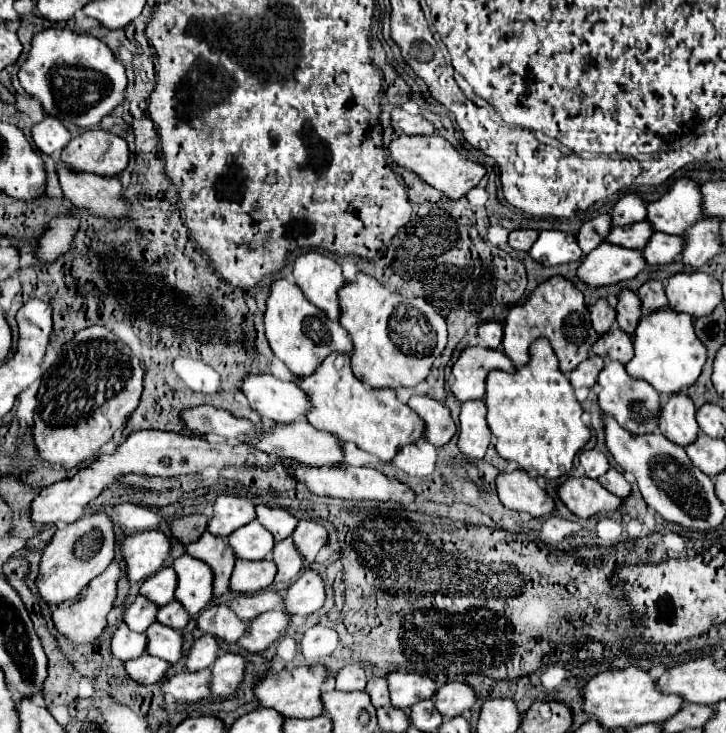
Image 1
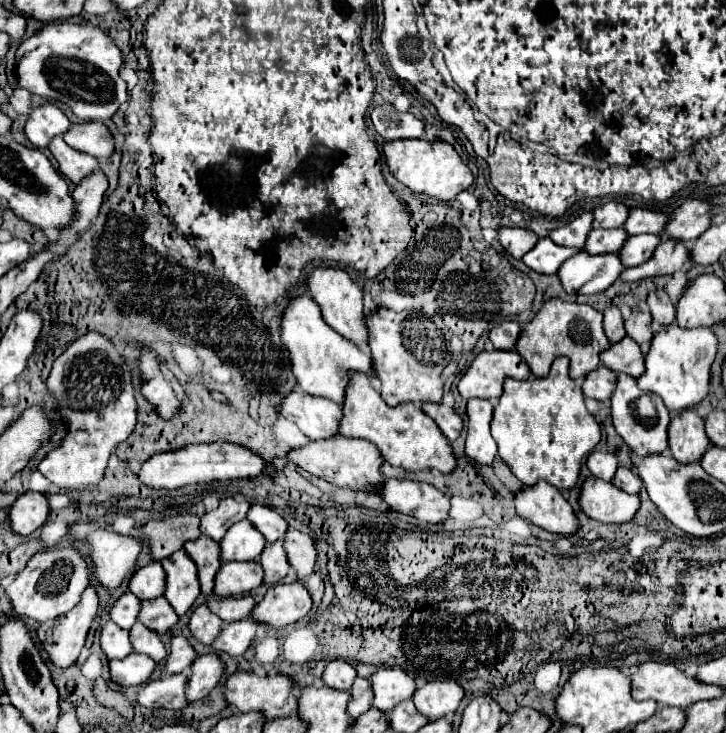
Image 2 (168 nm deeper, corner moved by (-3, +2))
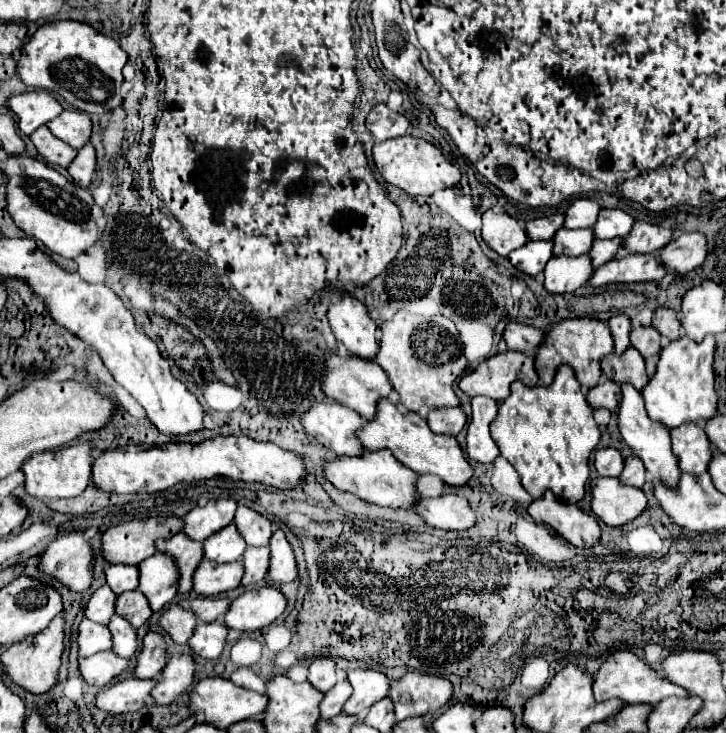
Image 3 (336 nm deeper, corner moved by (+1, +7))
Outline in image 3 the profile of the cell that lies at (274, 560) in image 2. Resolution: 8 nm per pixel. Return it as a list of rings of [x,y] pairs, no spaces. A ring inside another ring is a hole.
[[[246,548],[242,556],[244,564],[244,576],[242,576],[242,586],[254,586],[264,580],[270,564],[270,550],[264,548]]]

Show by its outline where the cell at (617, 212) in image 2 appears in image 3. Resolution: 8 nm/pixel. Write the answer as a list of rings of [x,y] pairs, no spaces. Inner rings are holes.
[[[578,198],[564,214],[564,228],[592,228],[600,206],[590,198]]]

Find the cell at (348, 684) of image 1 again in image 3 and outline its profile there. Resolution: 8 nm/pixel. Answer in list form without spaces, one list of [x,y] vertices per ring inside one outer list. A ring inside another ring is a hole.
[[[314,658],[308,668],[308,682],[320,692],[328,692],[336,684],[334,660],[332,658]]]

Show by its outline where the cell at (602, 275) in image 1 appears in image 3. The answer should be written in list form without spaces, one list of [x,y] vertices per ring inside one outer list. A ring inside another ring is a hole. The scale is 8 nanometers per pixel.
[[[582,254],[576,258],[570,258],[570,256],[552,258],[544,268],[544,288],[550,294],[574,292],[590,280],[592,272],[594,268],[590,264],[588,254]]]

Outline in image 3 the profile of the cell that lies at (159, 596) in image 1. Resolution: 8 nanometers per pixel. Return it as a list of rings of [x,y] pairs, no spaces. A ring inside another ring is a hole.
[[[124,564],[106,566],[104,574],[106,574],[106,584],[112,590],[116,590],[116,594],[138,588],[138,570],[136,570],[136,566],[124,566]]]

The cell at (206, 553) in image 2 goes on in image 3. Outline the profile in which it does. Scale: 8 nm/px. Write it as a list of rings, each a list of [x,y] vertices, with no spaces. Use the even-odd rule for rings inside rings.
[[[178,532],[168,540],[158,540],[156,552],[168,554],[176,562],[176,566],[180,570],[178,594],[188,594],[192,590],[192,574],[202,560],[202,544],[190,542],[190,538],[186,538],[182,532]]]

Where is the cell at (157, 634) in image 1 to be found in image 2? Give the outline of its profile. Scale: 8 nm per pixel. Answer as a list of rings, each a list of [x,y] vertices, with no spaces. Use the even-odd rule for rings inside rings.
[[[140,621],[130,629],[130,639],[132,639],[134,651],[152,657],[156,663],[164,661],[166,655],[168,655],[166,645],[162,643],[160,635],[156,631],[144,627],[144,623],[140,623]]]

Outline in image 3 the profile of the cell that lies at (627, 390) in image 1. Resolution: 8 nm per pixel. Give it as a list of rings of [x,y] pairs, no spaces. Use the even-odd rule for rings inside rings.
[[[622,384],[622,402],[620,402],[620,410],[618,410],[620,434],[626,440],[626,444],[634,450],[634,454],[644,462],[650,480],[662,482],[668,488],[676,488],[682,472],[680,472],[678,462],[670,450],[670,432],[664,430],[664,426],[660,422],[654,422],[648,418],[642,394],[632,388],[634,386],[630,386],[630,384]]]

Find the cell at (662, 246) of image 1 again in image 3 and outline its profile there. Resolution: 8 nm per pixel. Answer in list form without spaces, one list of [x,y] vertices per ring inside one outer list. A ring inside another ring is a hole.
[[[614,238],[614,240],[596,240],[592,244],[592,250],[588,252],[590,258],[592,258],[592,266],[602,266],[606,264],[608,260],[612,260],[612,256],[616,256],[616,252],[620,250],[620,244],[622,240],[620,238]]]

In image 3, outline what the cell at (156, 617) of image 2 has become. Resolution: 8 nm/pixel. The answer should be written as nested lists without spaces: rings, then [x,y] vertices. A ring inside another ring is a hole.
[[[132,590],[116,596],[116,614],[126,618],[130,624],[134,624],[134,628],[140,628],[142,624],[148,622],[152,610],[144,594],[140,594],[140,590]]]

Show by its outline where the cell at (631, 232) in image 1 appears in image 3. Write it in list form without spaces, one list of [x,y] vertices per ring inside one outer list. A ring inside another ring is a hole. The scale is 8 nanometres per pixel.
[[[560,228],[556,238],[552,238],[554,244],[554,256],[580,256],[580,254],[588,254],[588,250],[592,248],[594,242],[594,234],[590,228],[586,230],[564,230]]]

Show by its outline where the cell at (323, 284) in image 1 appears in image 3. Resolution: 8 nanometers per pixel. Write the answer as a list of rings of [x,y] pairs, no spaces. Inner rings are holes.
[[[346,294],[338,304],[330,306],[328,318],[336,340],[342,342],[352,356],[362,360],[376,358],[376,322],[368,316],[368,310],[362,302]]]

